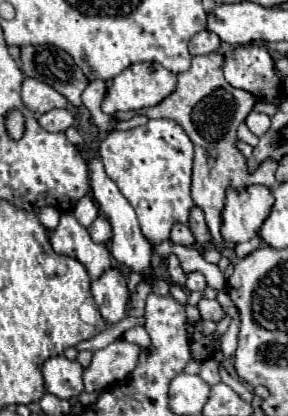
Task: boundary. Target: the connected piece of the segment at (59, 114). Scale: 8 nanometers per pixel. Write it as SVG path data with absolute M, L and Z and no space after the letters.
M53 109L53 111L37 117L37 121L45 131L57 133L57 131L65 131L67 127L73 125L73 115L67 109Z

